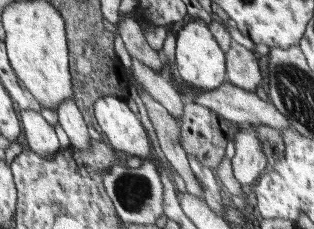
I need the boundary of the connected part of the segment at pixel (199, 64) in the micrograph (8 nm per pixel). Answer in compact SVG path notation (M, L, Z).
M201 18L189 21L176 34L176 68L181 80L198 91L215 90L227 82L227 57L210 24Z

